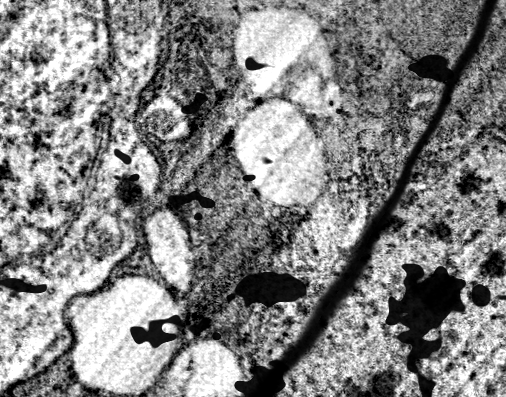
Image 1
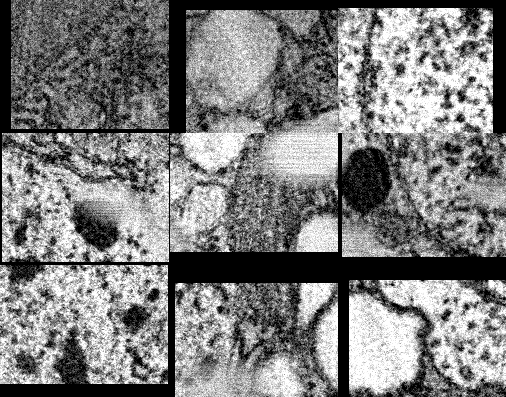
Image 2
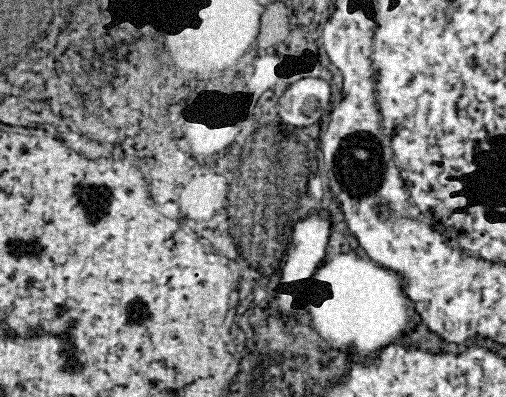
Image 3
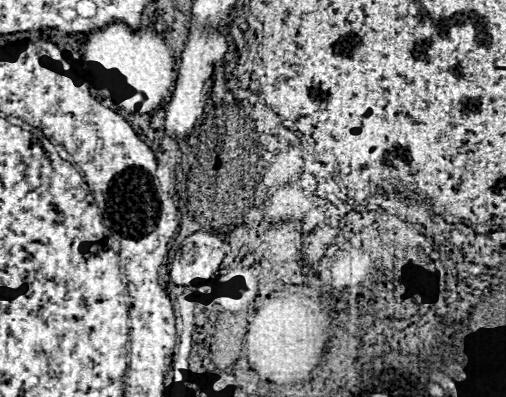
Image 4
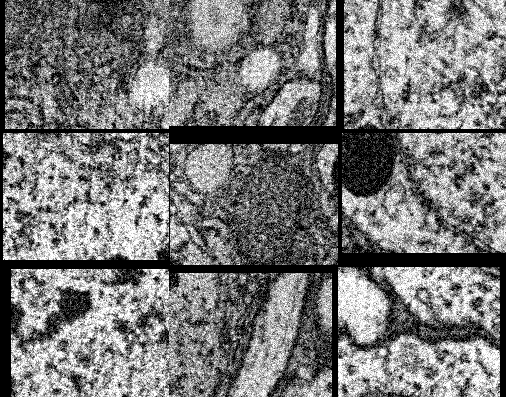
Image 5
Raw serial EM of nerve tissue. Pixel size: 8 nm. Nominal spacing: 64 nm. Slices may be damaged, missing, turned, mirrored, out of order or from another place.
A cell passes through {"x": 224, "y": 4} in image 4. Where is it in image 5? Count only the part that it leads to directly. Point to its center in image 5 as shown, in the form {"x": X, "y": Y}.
{"x": 276, "y": 328}

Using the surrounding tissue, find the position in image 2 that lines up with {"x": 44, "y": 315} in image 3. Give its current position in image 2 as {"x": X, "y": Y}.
{"x": 45, "y": 325}

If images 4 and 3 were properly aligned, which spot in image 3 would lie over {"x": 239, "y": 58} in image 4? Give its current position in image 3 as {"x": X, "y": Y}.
{"x": 247, "y": 306}

